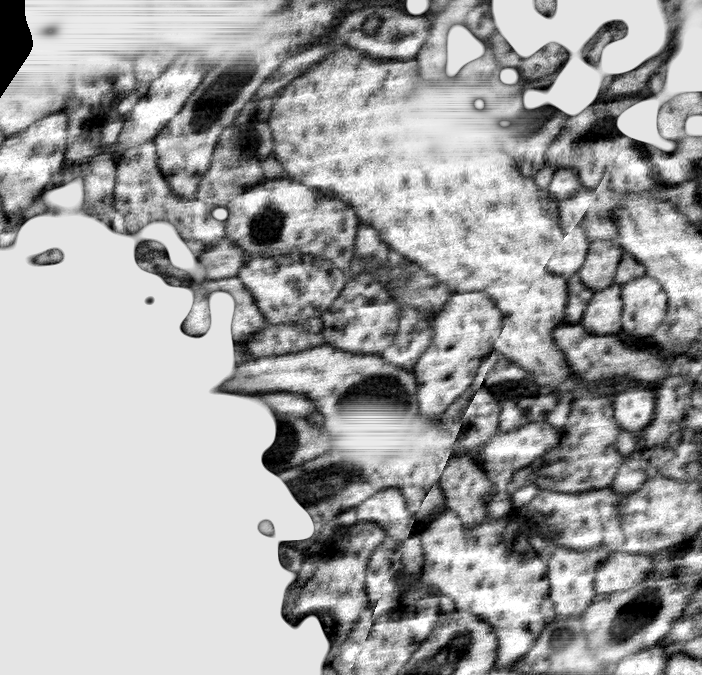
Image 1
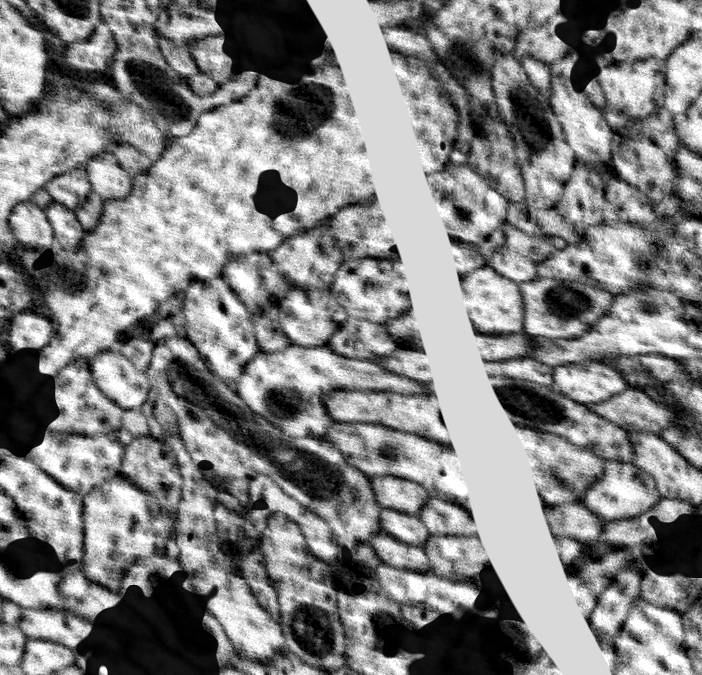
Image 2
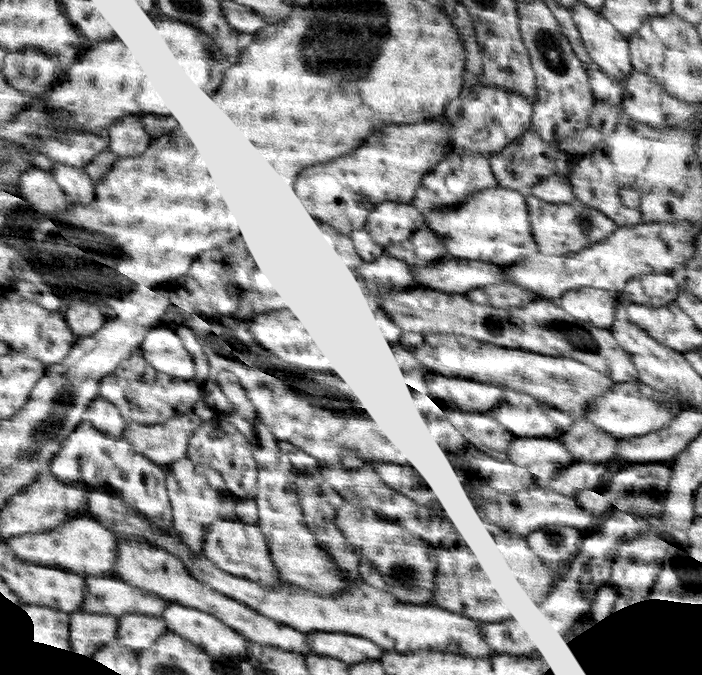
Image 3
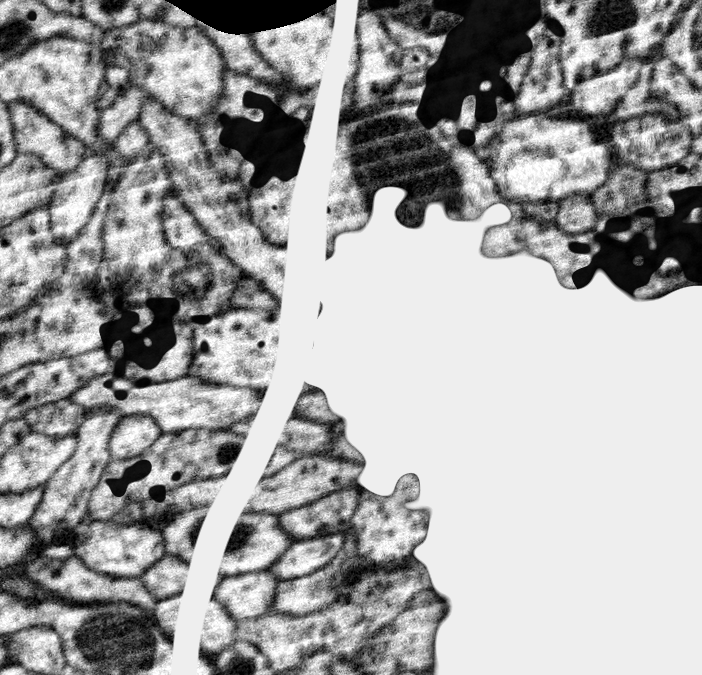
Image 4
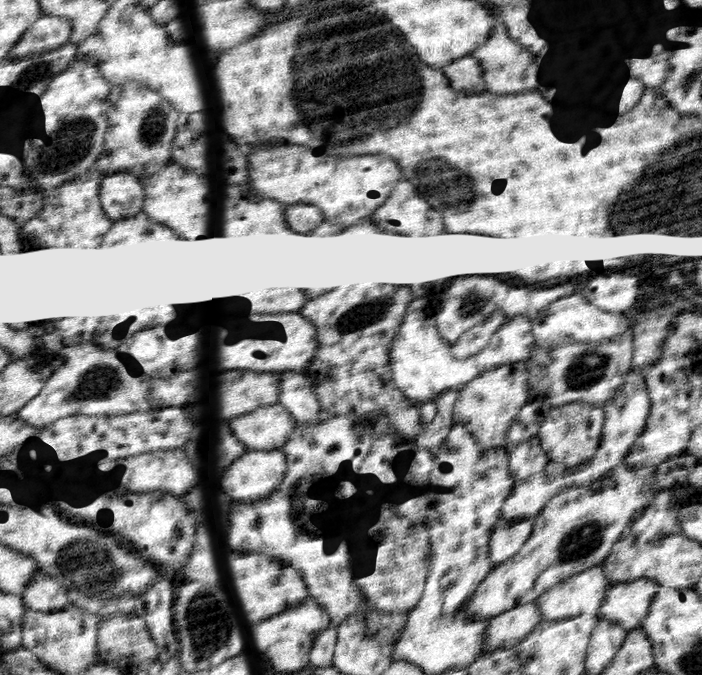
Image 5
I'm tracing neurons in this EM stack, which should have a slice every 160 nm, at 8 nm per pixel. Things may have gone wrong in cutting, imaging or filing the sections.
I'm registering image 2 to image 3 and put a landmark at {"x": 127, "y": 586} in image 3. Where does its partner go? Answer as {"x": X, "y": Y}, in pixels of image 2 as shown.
{"x": 22, "y": 609}

